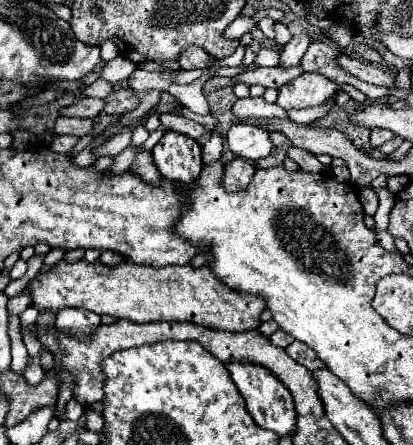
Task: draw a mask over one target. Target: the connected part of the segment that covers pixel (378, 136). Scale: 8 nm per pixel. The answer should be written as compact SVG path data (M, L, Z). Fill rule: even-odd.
M373 128L371 130L371 148L379 148L381 144L393 140L395 134L393 132L387 132L387 130L381 130L381 128Z

